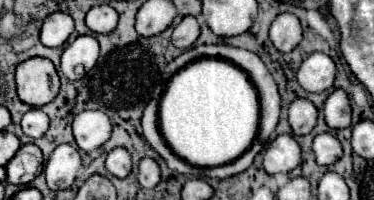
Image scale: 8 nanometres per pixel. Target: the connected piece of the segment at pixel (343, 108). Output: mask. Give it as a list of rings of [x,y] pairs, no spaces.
[[[334,90],[324,102],[326,124],[334,130],[350,126],[350,100],[344,90]]]

